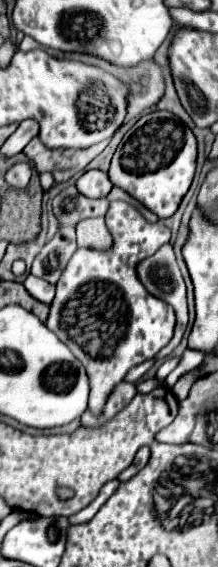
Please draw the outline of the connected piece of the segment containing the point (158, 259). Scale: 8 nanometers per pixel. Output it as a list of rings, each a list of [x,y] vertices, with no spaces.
[[[165,244],[165,246],[161,246],[161,248],[159,248],[159,250],[157,250],[157,252],[153,254],[153,256],[145,258],[145,260],[143,260],[141,264],[139,264],[137,272],[139,272],[139,280],[143,282],[143,286],[145,286],[145,288],[147,288],[147,290],[149,290],[149,292],[151,292],[153,296],[161,298],[163,302],[167,302],[167,304],[171,304],[171,306],[175,308],[176,325],[174,329],[173,338],[170,340],[169,344],[162,348],[159,353],[155,356],[156,360],[164,360],[170,356],[173,350],[181,342],[189,320],[186,285],[183,276],[181,276],[181,272],[179,272],[177,260],[175,260],[173,244]]]

